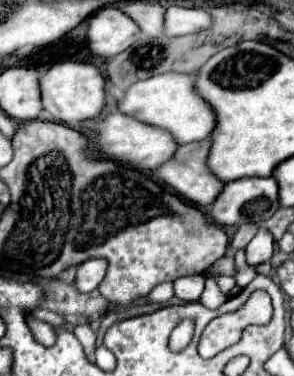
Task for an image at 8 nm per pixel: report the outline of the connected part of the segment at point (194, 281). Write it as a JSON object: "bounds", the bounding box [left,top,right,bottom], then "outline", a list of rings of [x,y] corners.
{"bounds":[174,274,202,302],"outline":[[[202,274],[182,276],[182,278],[174,280],[174,296],[184,302],[198,300],[200,292],[202,292]]]}

